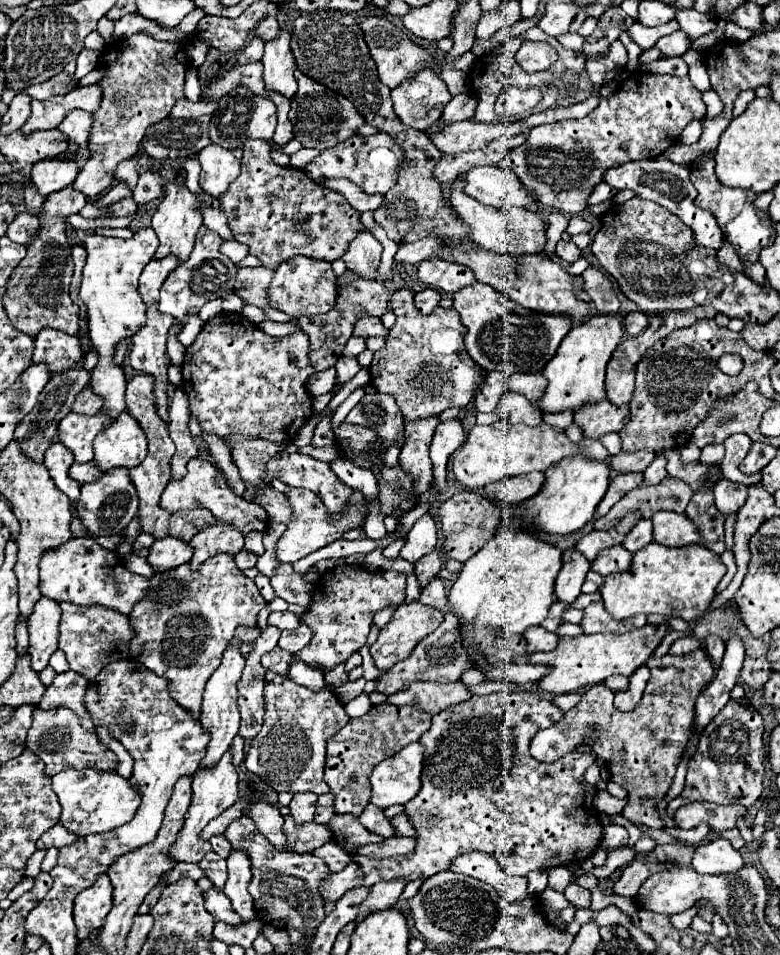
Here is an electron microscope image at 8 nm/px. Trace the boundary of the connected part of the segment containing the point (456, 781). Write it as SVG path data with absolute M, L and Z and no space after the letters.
M513 691L513 693L491 693L491 695L485 695L485 697L471 697L455 707L449 707L441 713L437 713L433 717L433 723L431 723L431 729L421 737L421 743L425 747L425 757L423 757L423 771L421 771L421 791L415 799L411 799L411 803L405 805L405 813L409 815L413 826L416 829L417 847L411 855L405 855L405 857L389 857L389 859L365 859L363 855L359 855L359 863L353 861L349 863L343 871L339 873L329 873L321 885L319 885L319 893L325 901L339 901L347 891L355 889L355 887L373 887L375 883L379 881L389 881L389 879L405 879L405 881L417 881L417 879L427 879L435 873L441 873L441 871L449 871L451 867L451 861L457 859L459 855L467 853L467 851L481 851L481 853L489 853L497 859L497 863L503 867L505 873L509 875L527 875L531 871L547 871L547 869L553 869L553 867L559 867L559 865L579 865L583 863L587 857L591 857L595 853L595 849L599 847L599 841L603 837L603 825L601 825L601 819L599 819L599 811L597 811L597 819L595 819L595 807L593 807L593 797L597 793L597 789L593 785L589 785L585 779L583 779L583 773L585 769L593 763L595 755L583 755L583 753L569 753L569 755L563 755L559 761L555 763L541 763L537 759L533 759L529 755L529 743L531 739L535 737L537 731L544 728L548 728L549 725L557 723L563 717L563 711L559 707L555 707L551 701L547 699L541 699L539 695L531 693L531 691Z

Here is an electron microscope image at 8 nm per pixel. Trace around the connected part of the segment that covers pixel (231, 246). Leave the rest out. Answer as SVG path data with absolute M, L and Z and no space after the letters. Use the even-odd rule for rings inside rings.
M229 239L229 241L221 243L221 253L227 255L233 263L237 263L237 261L241 261L247 255L247 247L243 247L239 241Z

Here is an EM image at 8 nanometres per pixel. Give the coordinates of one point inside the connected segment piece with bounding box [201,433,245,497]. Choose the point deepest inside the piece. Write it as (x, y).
(221, 452)

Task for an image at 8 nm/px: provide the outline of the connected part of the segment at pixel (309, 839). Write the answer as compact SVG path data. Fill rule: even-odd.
M291 815L285 817L283 833L287 837L287 851L295 851L295 853L311 853L321 845L333 841L327 825L319 825L315 821L295 823Z

